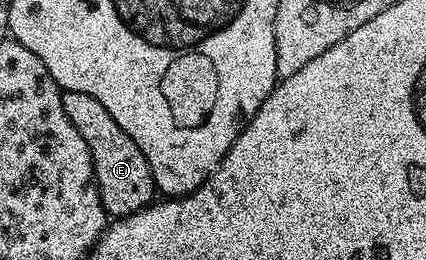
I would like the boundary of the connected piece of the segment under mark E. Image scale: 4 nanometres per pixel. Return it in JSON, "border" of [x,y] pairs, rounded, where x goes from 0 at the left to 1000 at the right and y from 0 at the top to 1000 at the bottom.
{"border":[[[150,350],[146,419],[155,419],[155,450],[164,450],[164,481],[183,496],[192,542],[202,542],[202,573],[211,573],[225,723],[256,831],[263,842],[293,842],[298,827],[310,827],[359,777],[369,727],[352,635],[333,573],[315,558],[296,496],[286,496],[286,481],[277,481],[277,465],[268,465],[268,450],[249,435],[249,415],[235,392],[221,388],[211,358]]]}

